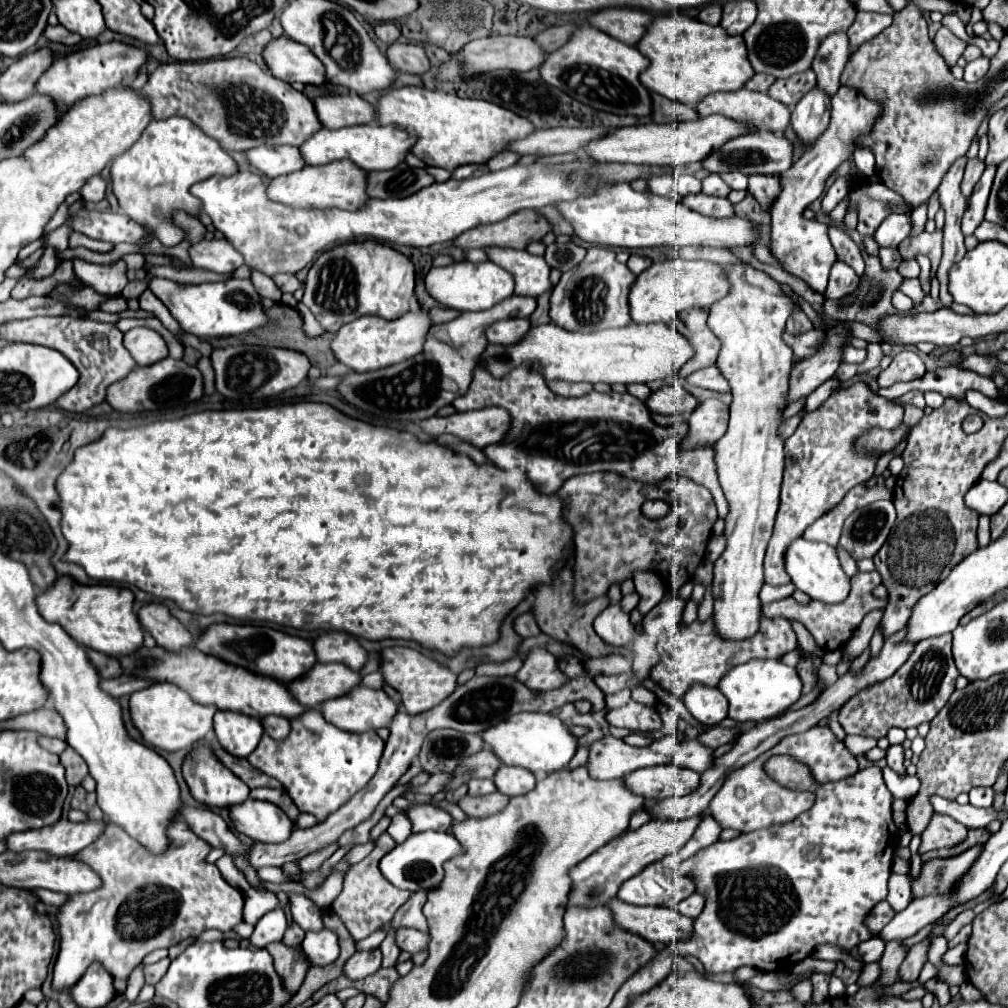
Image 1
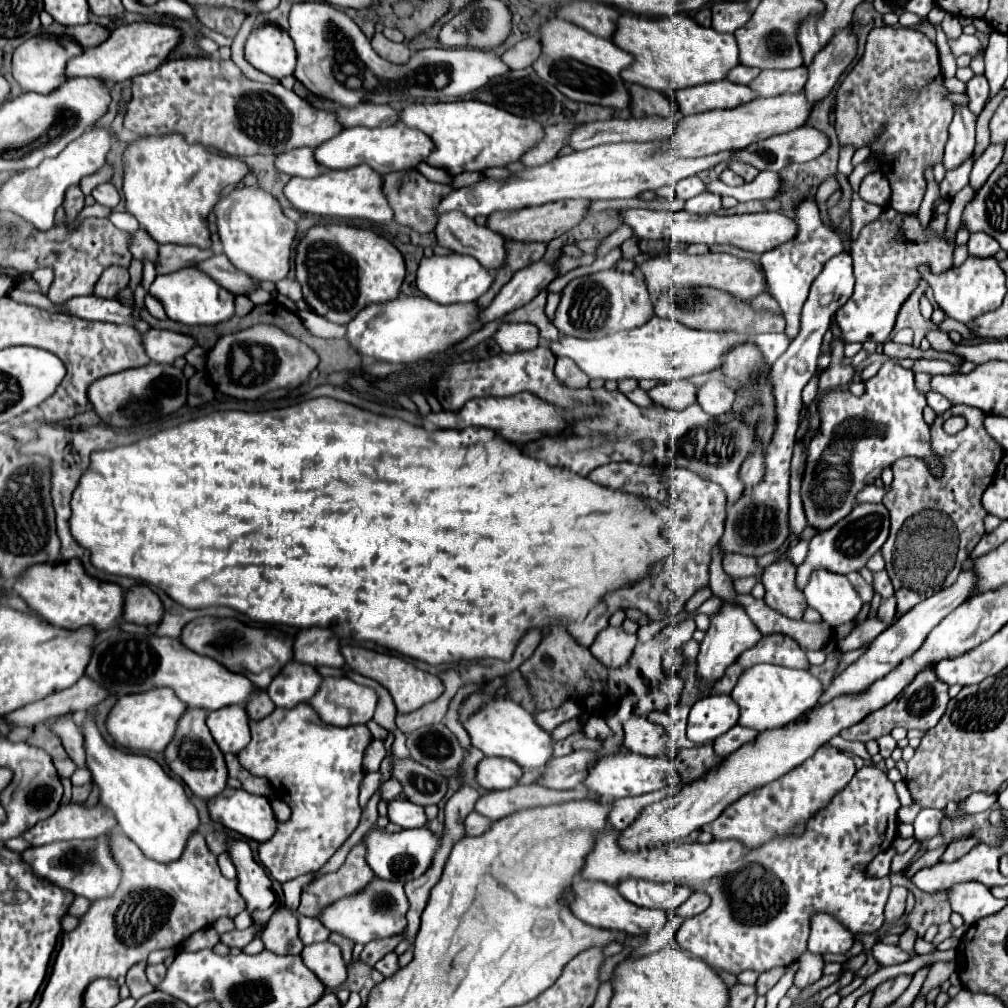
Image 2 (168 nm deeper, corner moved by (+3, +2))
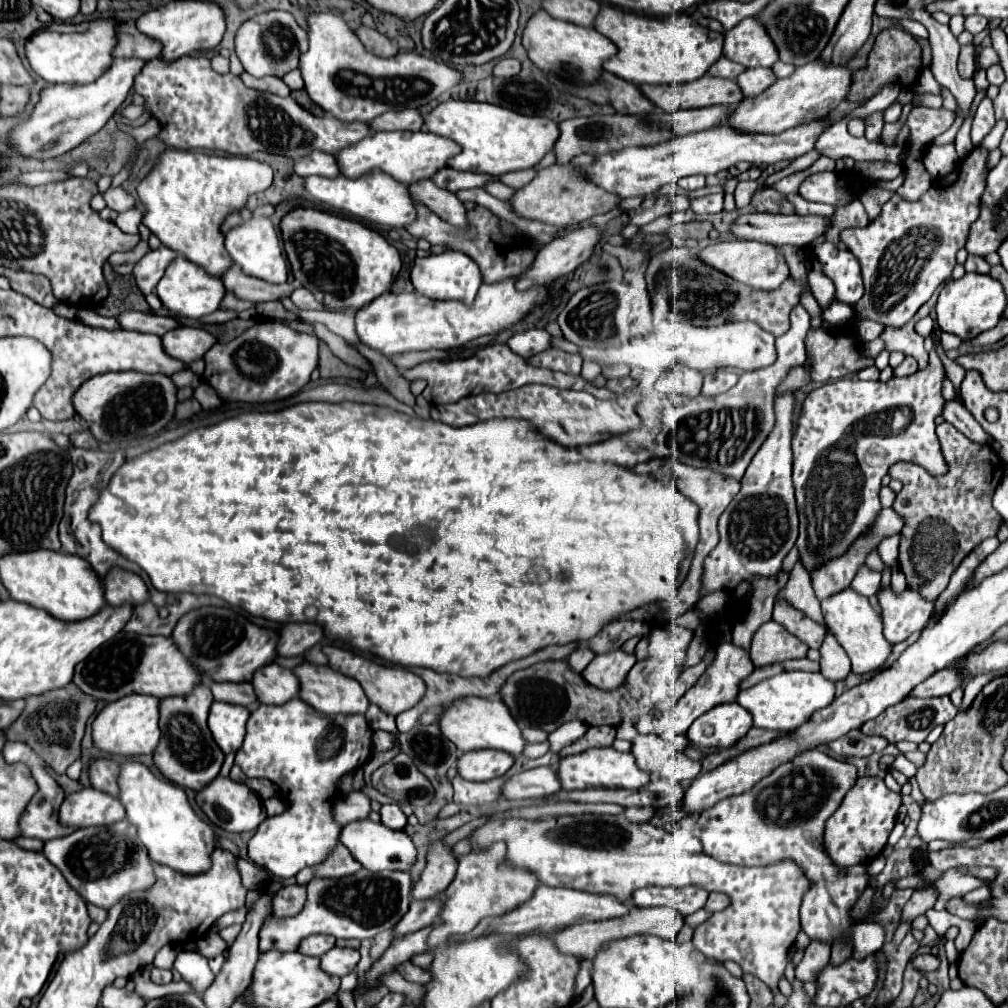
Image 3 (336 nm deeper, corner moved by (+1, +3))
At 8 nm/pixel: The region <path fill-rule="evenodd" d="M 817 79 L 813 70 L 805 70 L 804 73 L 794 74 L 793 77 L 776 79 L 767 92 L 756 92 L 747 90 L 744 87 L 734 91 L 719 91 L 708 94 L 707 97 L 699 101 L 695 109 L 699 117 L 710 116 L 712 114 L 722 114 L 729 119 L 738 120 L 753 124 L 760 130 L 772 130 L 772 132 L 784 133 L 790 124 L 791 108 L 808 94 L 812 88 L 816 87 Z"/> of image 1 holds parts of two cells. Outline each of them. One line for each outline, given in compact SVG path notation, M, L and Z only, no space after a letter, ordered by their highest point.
M805 70L804 73L794 74L793 77L776 79L769 89L767 94L782 102L787 107L795 107L795 104L808 94L812 88L816 87L817 79L813 70Z
M744 87L740 90L708 94L707 97L698 102L695 109L699 117L722 114L729 119L738 120L738 122L753 124L760 130L772 130L772 132L779 133L784 133L790 124L791 117L791 108L771 98L767 92L756 92Z

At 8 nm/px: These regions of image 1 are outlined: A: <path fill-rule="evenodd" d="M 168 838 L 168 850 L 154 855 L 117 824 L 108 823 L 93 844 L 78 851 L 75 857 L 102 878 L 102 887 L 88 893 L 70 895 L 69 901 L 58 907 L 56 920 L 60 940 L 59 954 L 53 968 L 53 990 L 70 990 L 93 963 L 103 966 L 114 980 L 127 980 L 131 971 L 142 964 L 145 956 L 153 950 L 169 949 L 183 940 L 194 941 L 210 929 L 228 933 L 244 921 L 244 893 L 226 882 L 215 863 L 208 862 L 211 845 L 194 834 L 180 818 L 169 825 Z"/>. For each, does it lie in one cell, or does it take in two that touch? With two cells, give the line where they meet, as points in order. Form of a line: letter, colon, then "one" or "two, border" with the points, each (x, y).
A: one

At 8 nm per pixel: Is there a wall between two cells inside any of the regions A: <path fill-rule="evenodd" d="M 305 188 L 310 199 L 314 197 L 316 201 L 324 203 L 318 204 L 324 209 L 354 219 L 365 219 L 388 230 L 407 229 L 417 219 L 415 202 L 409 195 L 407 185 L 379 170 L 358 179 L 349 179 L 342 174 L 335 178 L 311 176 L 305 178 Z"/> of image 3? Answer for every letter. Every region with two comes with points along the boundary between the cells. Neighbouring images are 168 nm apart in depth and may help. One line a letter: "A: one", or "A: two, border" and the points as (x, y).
A: one

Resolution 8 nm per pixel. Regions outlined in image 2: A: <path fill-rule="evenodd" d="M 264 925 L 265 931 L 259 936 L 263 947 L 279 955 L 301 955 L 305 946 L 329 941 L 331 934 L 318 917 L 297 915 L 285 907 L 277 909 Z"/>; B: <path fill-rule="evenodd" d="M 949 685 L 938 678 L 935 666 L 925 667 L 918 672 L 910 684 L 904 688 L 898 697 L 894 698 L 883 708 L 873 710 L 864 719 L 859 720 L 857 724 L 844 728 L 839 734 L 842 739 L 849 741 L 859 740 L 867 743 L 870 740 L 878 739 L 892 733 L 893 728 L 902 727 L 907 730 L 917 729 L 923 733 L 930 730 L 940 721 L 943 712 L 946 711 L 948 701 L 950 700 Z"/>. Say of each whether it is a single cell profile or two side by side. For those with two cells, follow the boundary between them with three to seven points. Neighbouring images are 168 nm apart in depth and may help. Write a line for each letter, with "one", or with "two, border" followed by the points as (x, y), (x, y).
A: two, border (297, 915), (298, 935), (305, 945)
B: one

